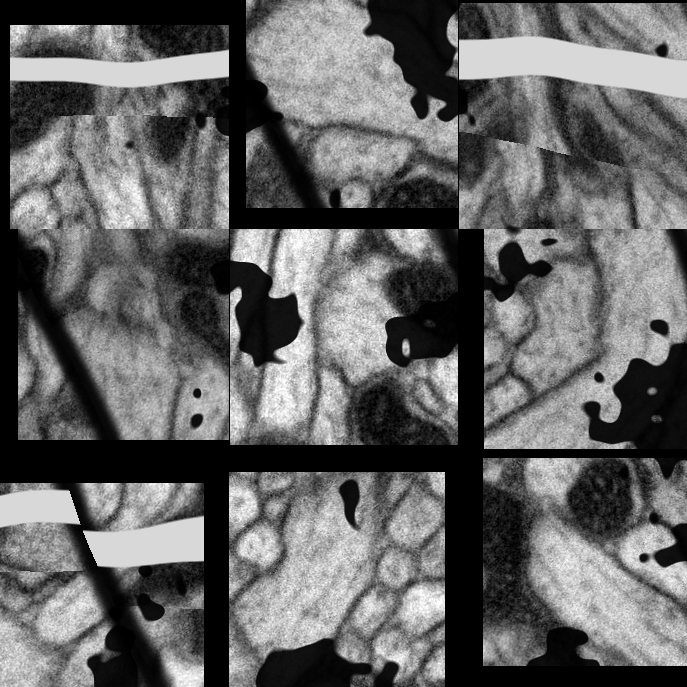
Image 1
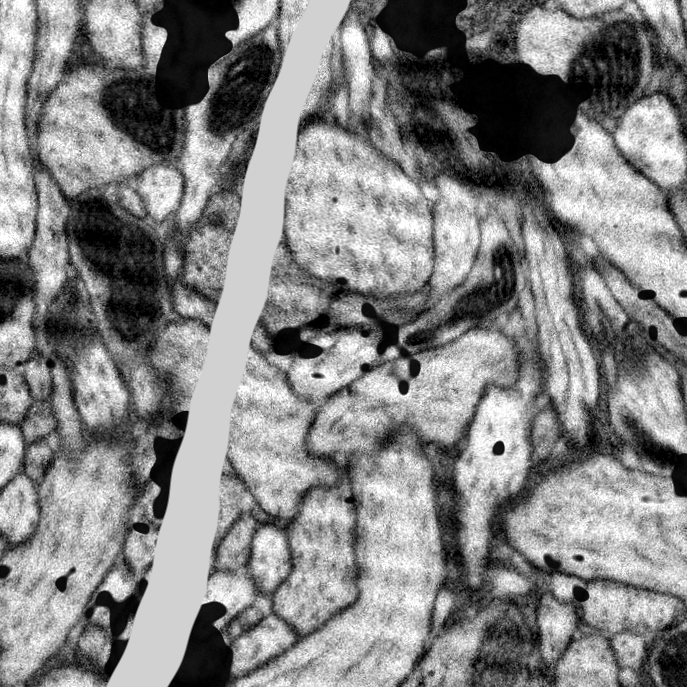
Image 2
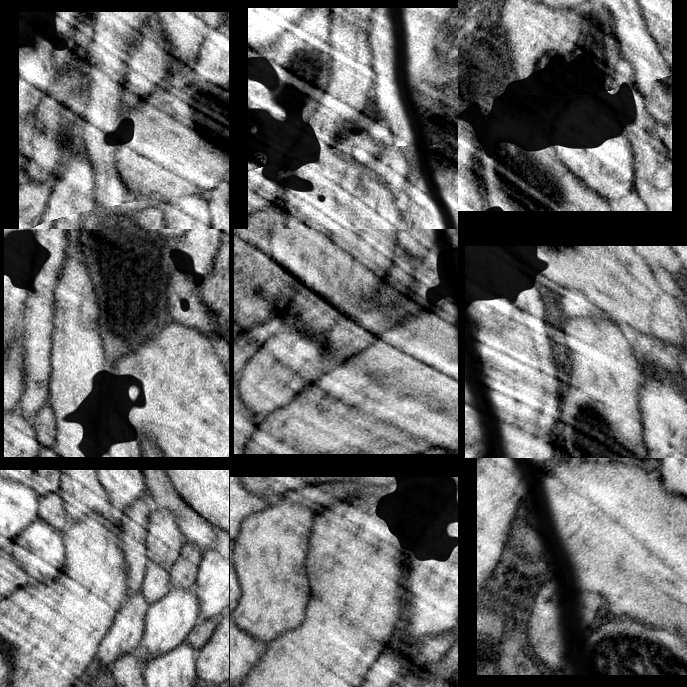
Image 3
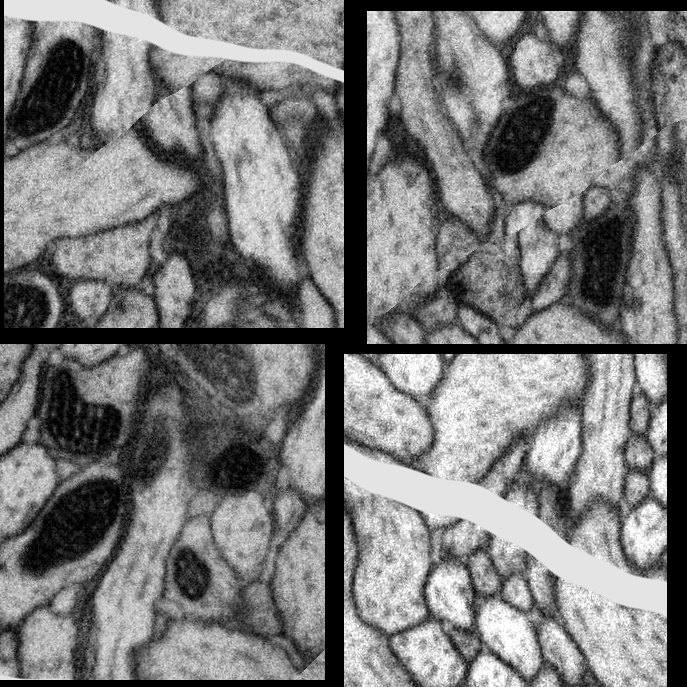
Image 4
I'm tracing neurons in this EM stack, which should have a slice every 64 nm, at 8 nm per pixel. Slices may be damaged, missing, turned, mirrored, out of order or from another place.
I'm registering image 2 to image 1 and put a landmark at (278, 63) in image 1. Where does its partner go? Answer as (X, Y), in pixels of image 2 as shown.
(552, 523)

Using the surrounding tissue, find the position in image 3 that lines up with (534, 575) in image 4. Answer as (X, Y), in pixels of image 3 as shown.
(135, 572)

